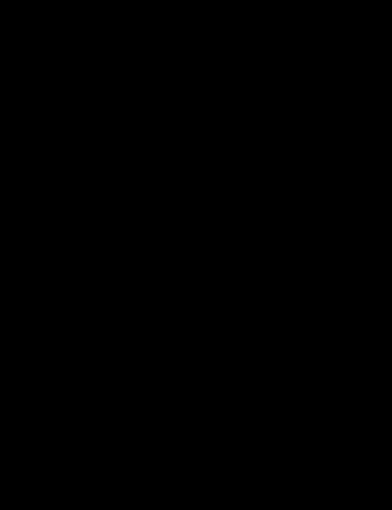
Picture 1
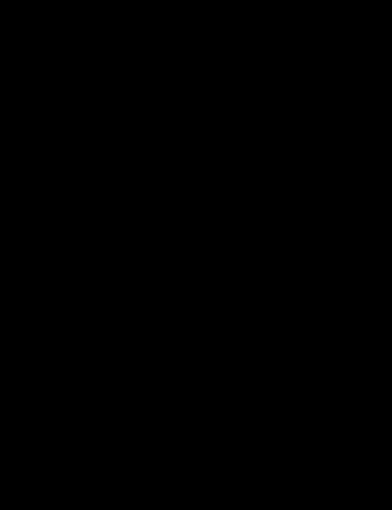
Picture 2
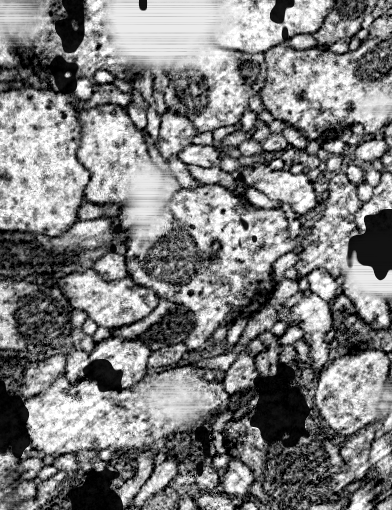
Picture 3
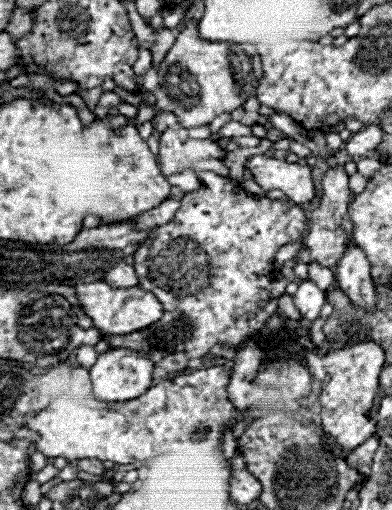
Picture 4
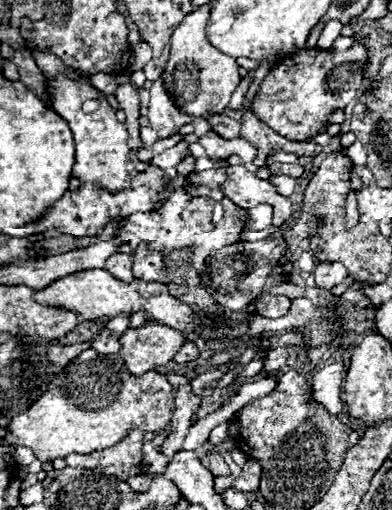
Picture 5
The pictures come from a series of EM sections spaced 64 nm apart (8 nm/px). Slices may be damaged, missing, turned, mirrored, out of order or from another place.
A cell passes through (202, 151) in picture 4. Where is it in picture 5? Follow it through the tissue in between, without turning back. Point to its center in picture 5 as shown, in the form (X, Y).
(171, 158)

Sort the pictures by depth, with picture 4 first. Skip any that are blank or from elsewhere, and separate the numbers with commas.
4, 3, 5

